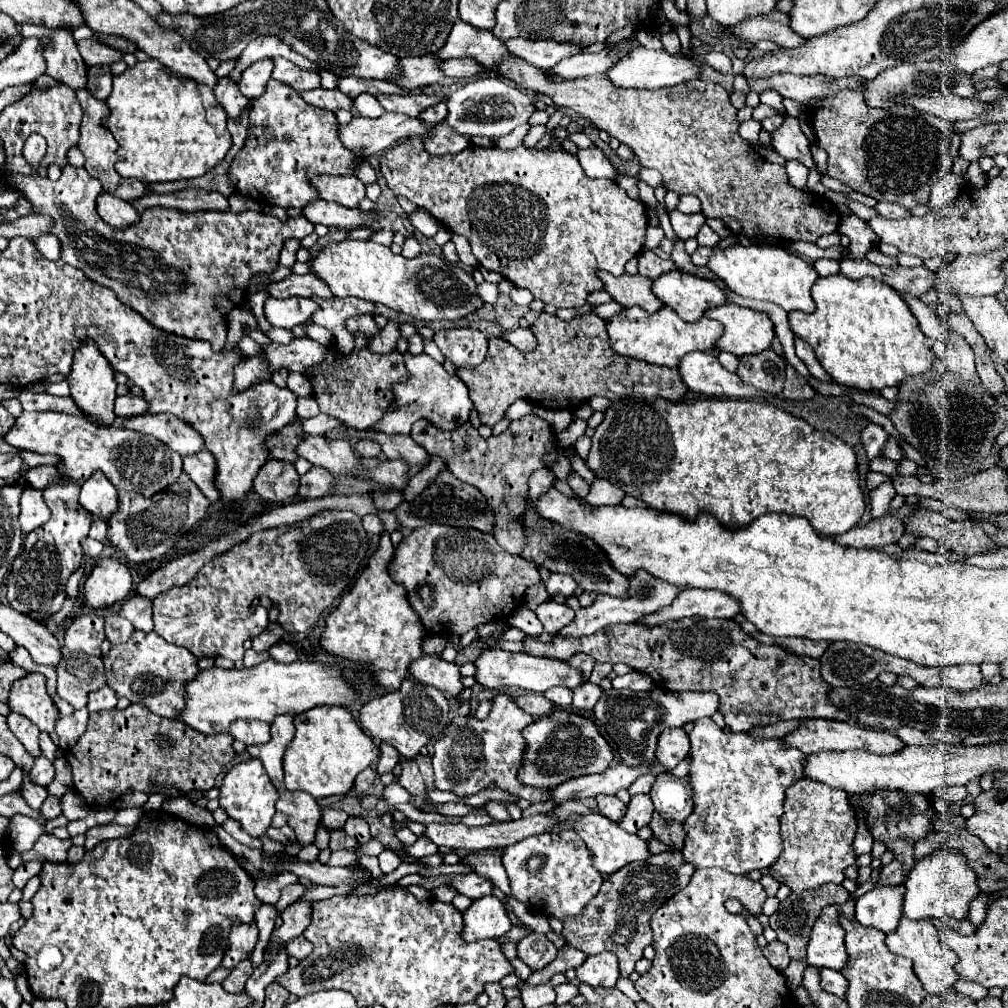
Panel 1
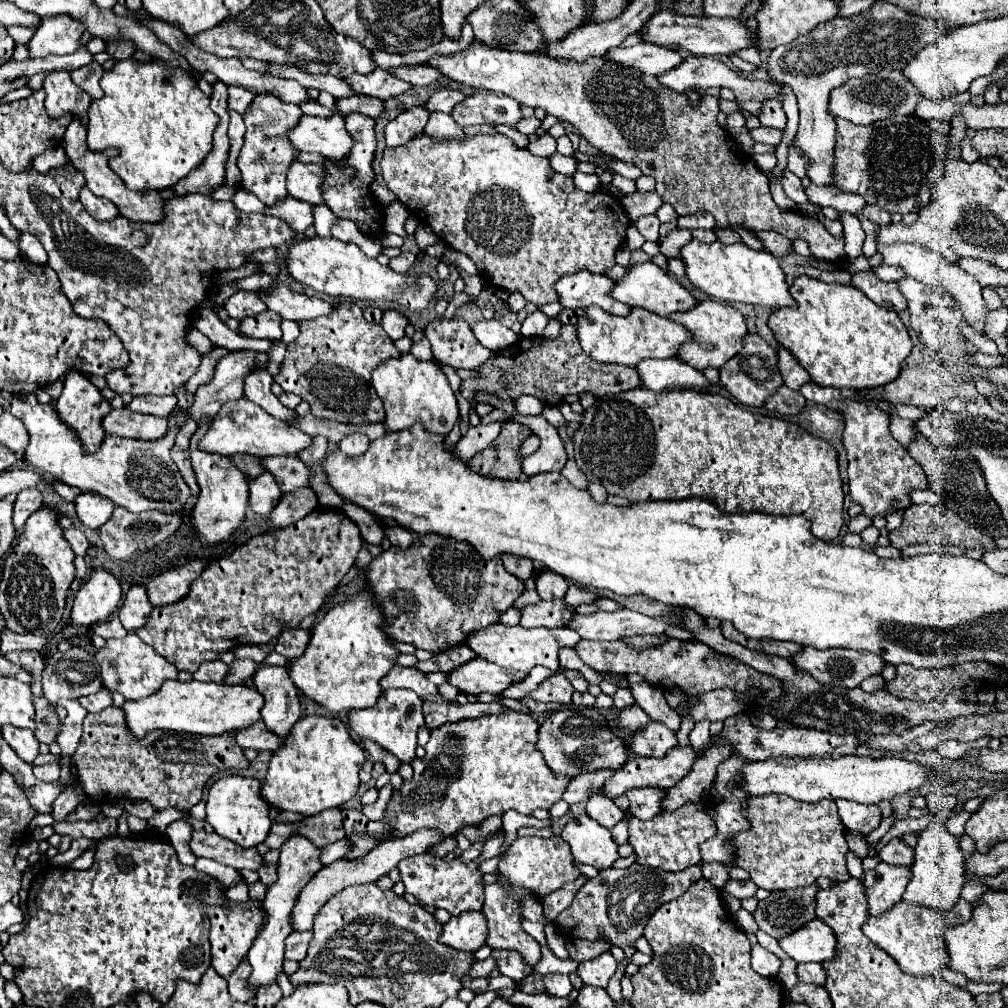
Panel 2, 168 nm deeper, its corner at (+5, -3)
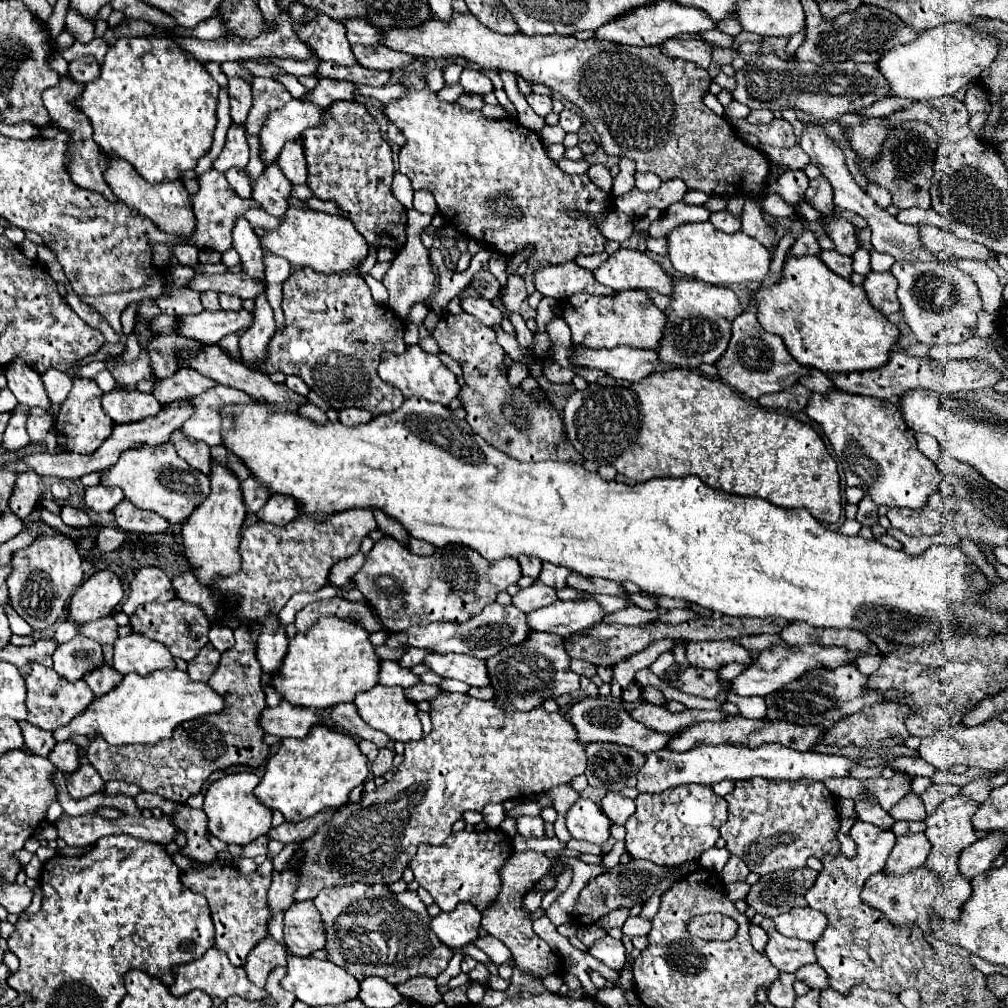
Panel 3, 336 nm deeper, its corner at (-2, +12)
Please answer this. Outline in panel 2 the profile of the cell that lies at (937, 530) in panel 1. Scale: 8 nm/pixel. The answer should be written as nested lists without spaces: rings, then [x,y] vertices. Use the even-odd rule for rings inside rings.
[[[920,504],[920,506],[912,506],[904,512],[902,516],[902,524],[892,530],[888,534],[890,544],[898,550],[912,546],[912,544],[922,544],[922,542],[936,542],[942,546],[966,546],[966,548],[982,548],[982,550],[994,550],[996,544],[990,536],[982,534],[978,528],[972,528],[968,522],[964,522],[958,514],[954,514],[950,508],[938,504],[938,506],[930,506],[930,504]]]

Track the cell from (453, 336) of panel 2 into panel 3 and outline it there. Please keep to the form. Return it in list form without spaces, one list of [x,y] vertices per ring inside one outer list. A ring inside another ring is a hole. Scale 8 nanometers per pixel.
[[[443,313],[439,325],[433,331],[443,353],[451,355],[463,367],[465,387],[461,387],[459,399],[467,411],[467,423],[489,445],[519,461],[575,461],[583,463],[583,457],[563,437],[563,421],[557,411],[551,413],[549,405],[537,405],[521,389],[513,389],[507,383],[507,371],[503,365],[503,347],[495,341],[495,331],[483,325],[469,313]]]

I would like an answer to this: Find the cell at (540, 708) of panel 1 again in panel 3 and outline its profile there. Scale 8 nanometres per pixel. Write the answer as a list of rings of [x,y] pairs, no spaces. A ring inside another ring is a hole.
[[[419,683],[419,685],[415,685],[415,687],[409,687],[407,691],[407,697],[411,699],[411,701],[429,701],[431,697],[437,697],[439,693],[449,693],[449,691],[445,691],[445,689],[441,689],[439,685],[425,685],[425,683]]]

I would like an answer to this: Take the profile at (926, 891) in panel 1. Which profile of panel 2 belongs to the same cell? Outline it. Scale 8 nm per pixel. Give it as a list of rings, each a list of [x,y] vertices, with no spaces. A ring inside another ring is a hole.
[[[930,822],[924,832],[918,836],[916,844],[916,856],[912,864],[912,880],[906,886],[904,900],[914,904],[924,904],[936,910],[950,910],[964,886],[966,870],[964,870],[964,852],[960,848],[960,836],[954,836],[946,832],[946,824],[942,822]]]

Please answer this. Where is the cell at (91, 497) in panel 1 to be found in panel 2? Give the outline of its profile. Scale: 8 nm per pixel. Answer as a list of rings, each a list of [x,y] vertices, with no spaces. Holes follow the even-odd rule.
[[[92,492],[80,494],[76,498],[78,518],[88,528],[100,528],[102,524],[106,524],[108,518],[112,516],[112,510],[114,504],[110,500],[104,500],[102,496],[92,496]]]

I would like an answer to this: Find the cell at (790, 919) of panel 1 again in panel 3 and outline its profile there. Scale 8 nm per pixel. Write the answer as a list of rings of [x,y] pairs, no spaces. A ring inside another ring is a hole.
[[[809,867],[767,873],[759,883],[751,885],[747,905],[763,917],[777,917],[795,907],[805,907],[805,893],[811,889],[817,875],[819,873]]]

